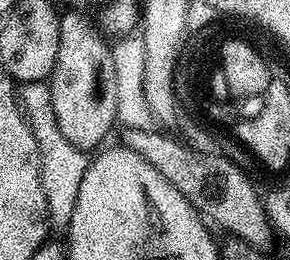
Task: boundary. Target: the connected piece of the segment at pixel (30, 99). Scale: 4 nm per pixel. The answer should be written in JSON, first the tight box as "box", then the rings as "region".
{"box":[18,79,90,228],"region":[[[43,79],[38,81],[30,81],[29,83],[21,83],[18,87],[18,102],[24,116],[27,117],[32,125],[34,133],[34,141],[38,141],[38,153],[40,154],[40,180],[42,181],[42,189],[48,198],[48,213],[50,223],[53,228],[67,228],[70,217],[74,213],[74,205],[78,201],[78,185],[82,185],[82,177],[86,177],[86,169],[90,162],[89,156],[74,145],[70,145],[70,141],[66,141],[66,137],[62,137],[62,129],[58,129],[58,117],[54,117],[54,101],[52,100],[52,88]]]}

